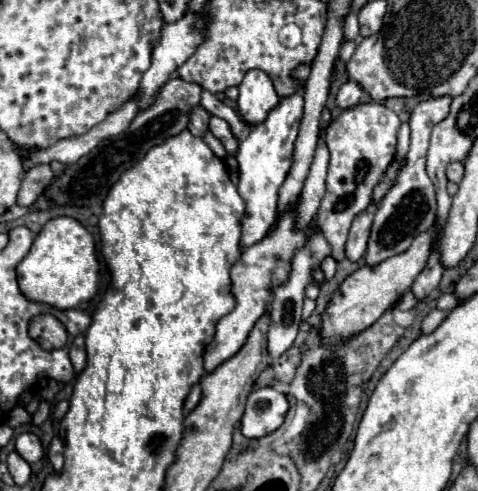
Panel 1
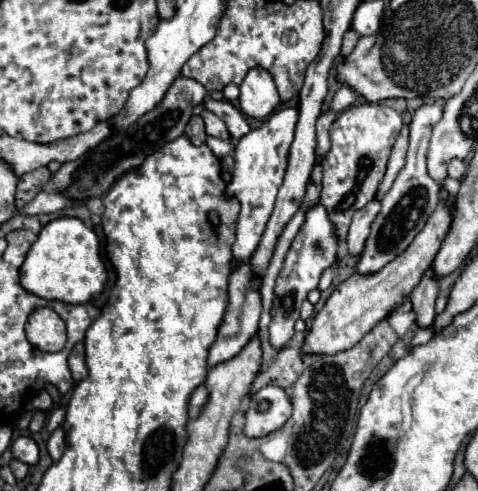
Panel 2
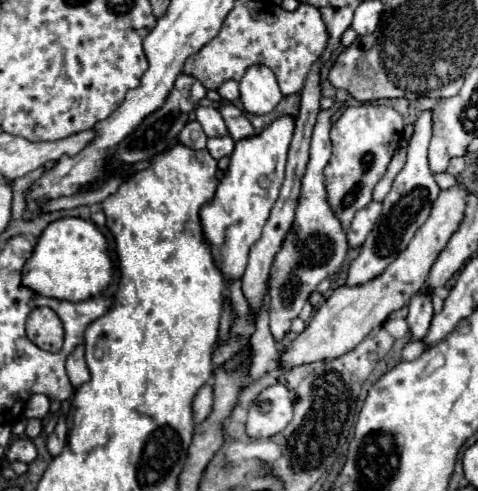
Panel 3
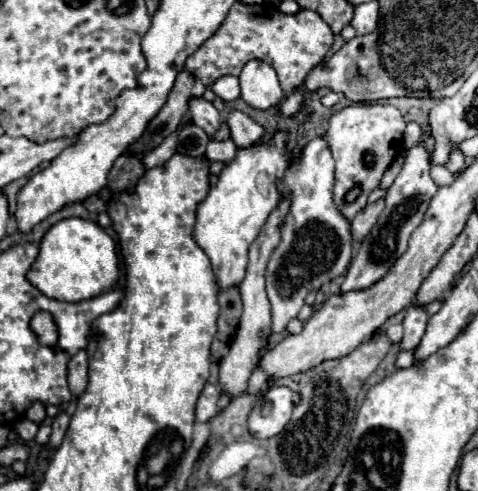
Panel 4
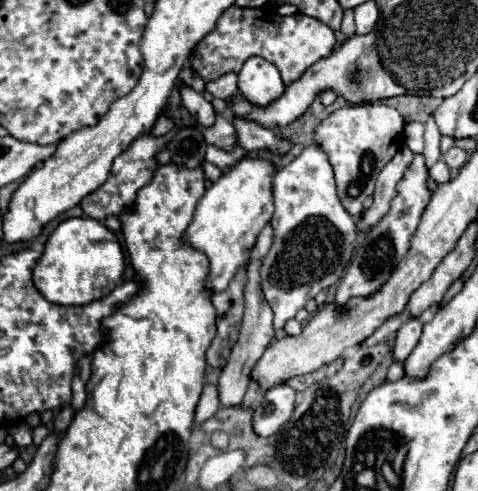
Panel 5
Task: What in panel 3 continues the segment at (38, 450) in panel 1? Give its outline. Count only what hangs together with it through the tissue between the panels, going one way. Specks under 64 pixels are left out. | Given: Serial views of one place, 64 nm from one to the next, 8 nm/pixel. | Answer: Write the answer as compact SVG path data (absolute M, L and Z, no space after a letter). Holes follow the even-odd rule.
M18 438L18 440L14 440L14 442L10 444L8 452L6 452L6 460L8 460L8 462L20 460L20 462L30 464L34 458L36 458L36 448L34 448L32 440L28 440L28 438Z

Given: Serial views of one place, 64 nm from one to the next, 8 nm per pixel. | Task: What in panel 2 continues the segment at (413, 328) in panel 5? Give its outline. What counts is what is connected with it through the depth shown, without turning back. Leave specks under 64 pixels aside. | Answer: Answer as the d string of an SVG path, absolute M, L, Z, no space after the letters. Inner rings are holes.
M432 270L426 272L422 282L412 290L410 302L412 302L412 312L414 320L420 328L428 328L434 322L434 300L438 294L438 278Z

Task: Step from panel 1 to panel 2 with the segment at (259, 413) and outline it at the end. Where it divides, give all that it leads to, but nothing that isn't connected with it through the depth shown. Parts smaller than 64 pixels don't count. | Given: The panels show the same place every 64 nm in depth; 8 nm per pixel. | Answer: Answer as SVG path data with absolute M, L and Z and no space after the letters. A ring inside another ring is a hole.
M264 386L250 396L246 412L244 434L248 438L262 438L280 430L292 416L290 398L280 386Z

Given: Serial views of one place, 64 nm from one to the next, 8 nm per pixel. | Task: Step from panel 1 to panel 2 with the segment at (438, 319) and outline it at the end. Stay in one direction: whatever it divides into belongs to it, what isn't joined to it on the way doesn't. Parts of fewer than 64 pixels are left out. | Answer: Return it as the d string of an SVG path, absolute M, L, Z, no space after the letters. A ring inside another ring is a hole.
M420 328L420 330L414 334L412 342L408 344L408 350L416 348L416 346L420 346L420 344L428 344L428 342L432 340L432 336L434 336L434 330L432 330L432 328Z

